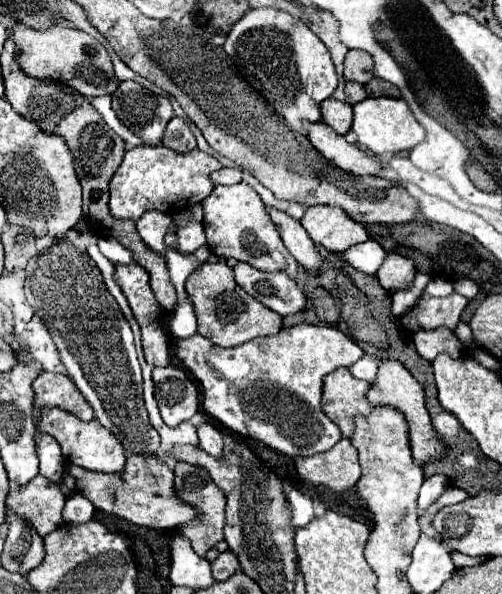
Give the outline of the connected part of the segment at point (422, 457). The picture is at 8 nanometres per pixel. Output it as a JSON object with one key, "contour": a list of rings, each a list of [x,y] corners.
{"contour":[[[379,360],[379,370],[377,370],[377,380],[371,384],[369,392],[367,392],[367,400],[371,404],[391,404],[395,408],[399,408],[407,422],[409,422],[409,440],[411,440],[411,450],[415,460],[423,466],[435,458],[439,458],[439,452],[443,450],[443,444],[437,440],[435,430],[431,428],[431,418],[429,412],[425,408],[425,394],[421,384],[411,376],[411,372],[399,364],[397,360]]]}

